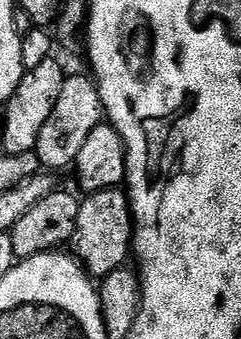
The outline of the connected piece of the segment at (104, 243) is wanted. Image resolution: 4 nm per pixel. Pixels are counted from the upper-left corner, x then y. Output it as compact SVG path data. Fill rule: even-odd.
M111 187L80 199L78 225L70 244L81 267L92 277L114 273L114 269L129 262L134 247L132 204L123 190ZM76 250L76 251L75 251Z

